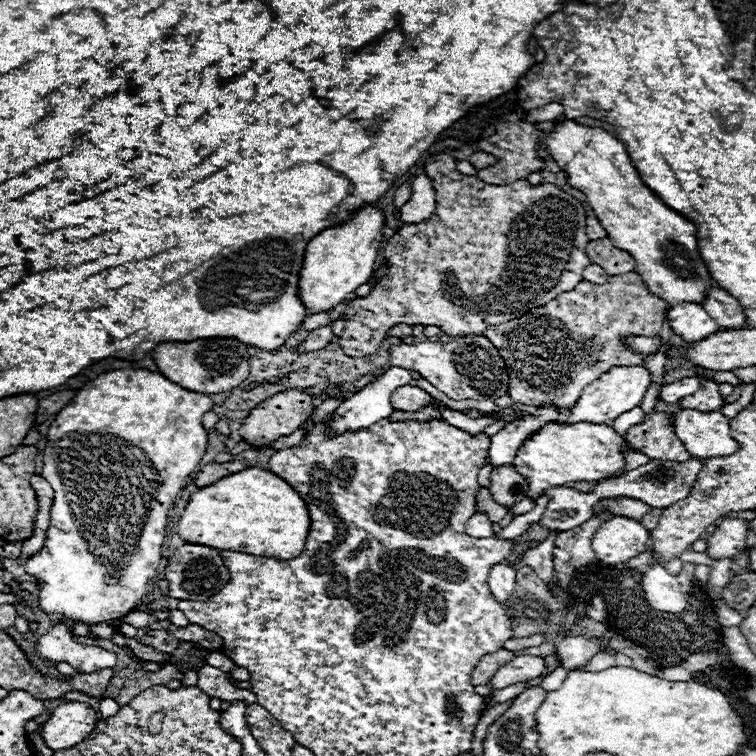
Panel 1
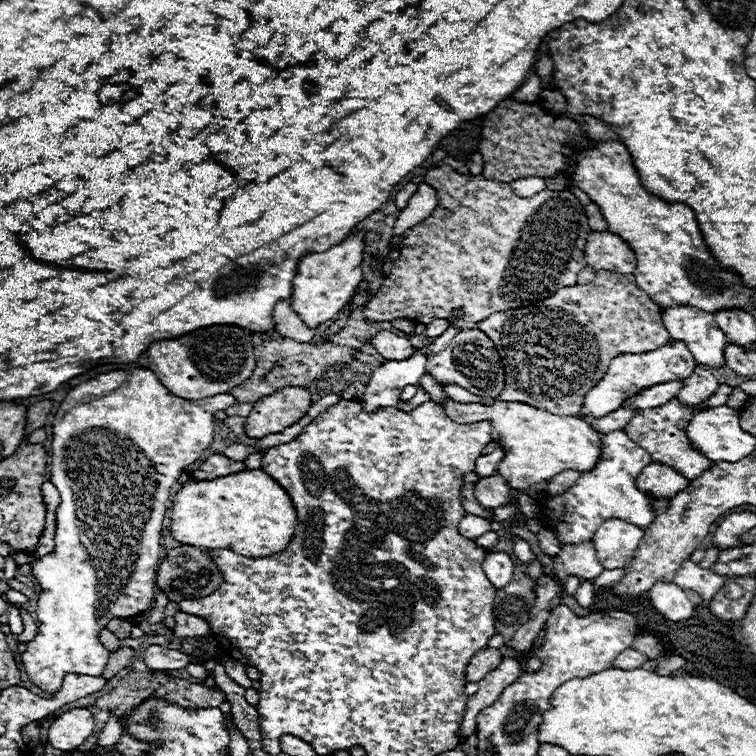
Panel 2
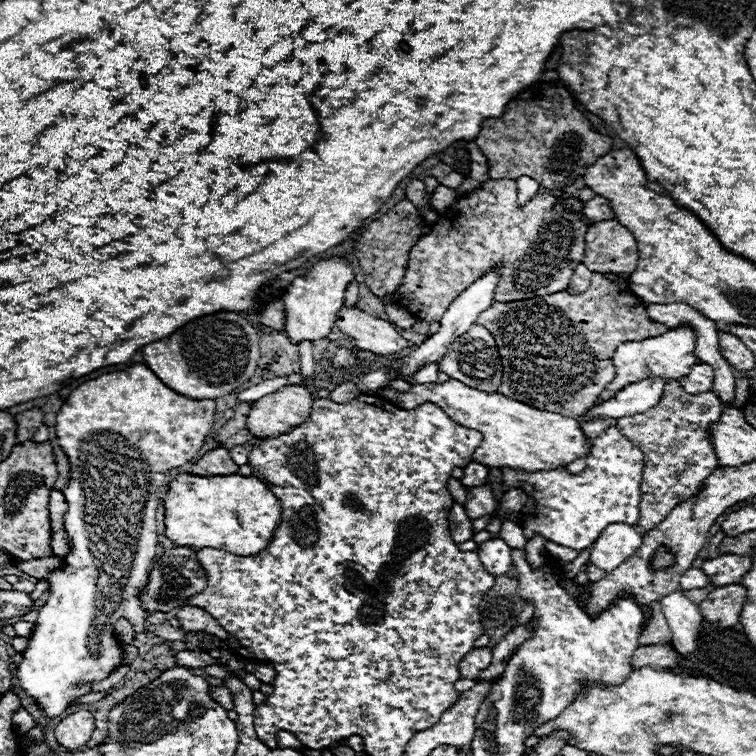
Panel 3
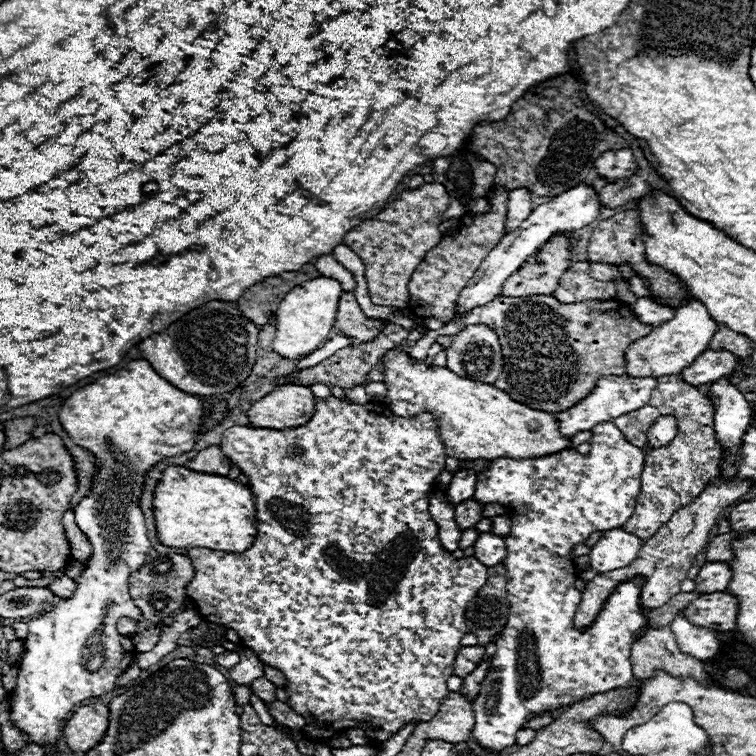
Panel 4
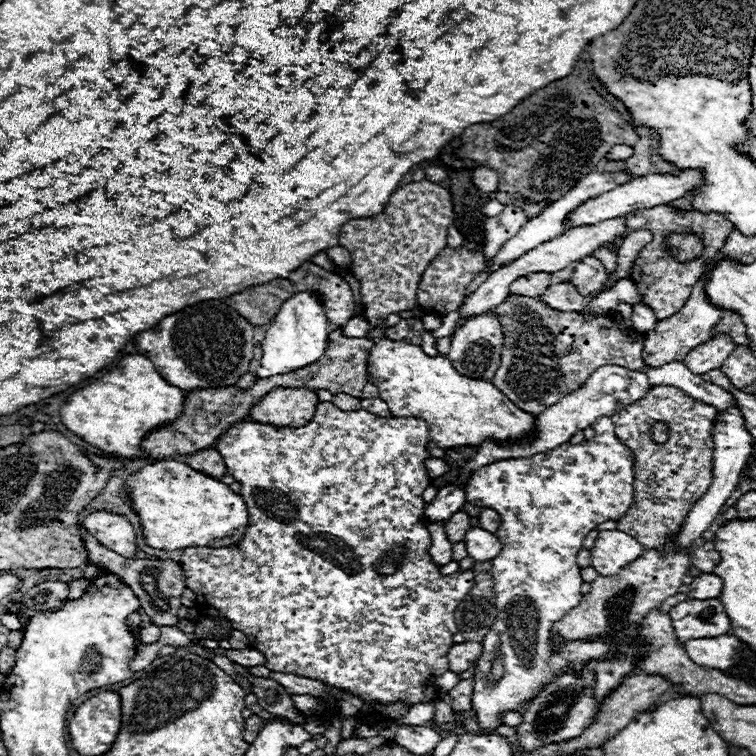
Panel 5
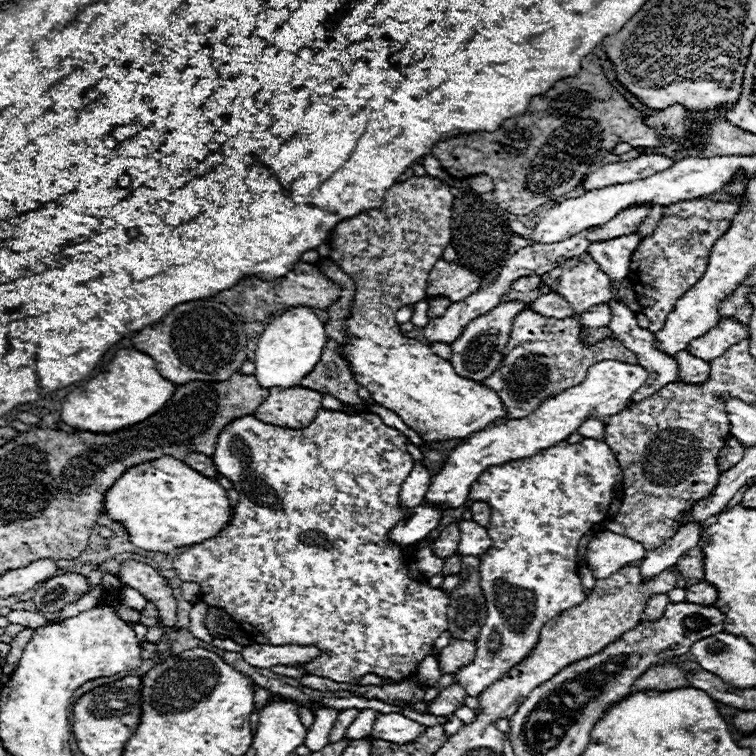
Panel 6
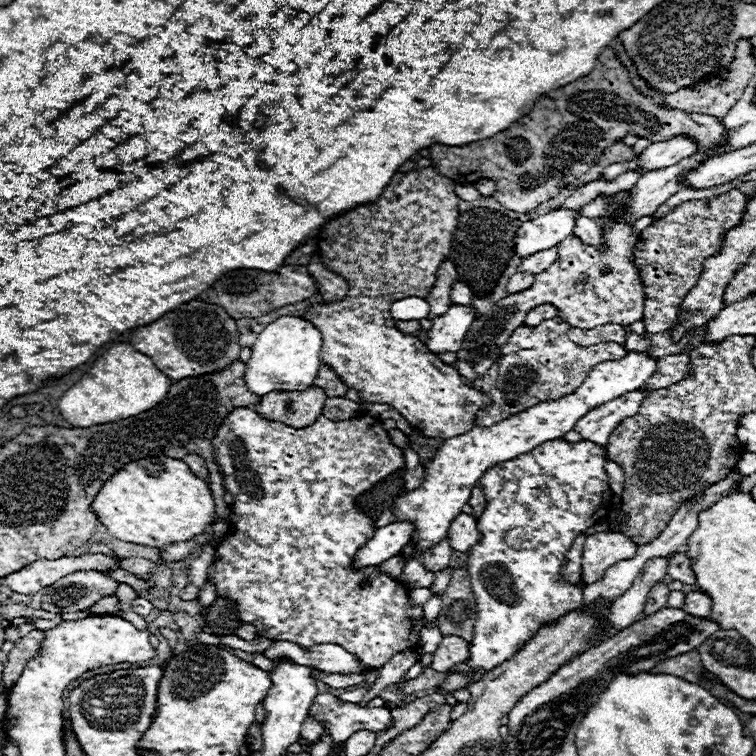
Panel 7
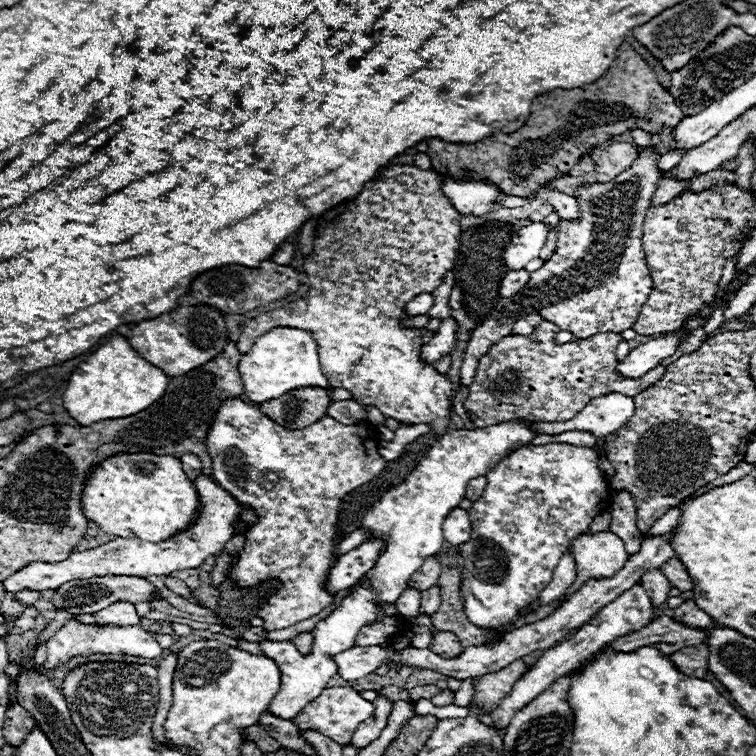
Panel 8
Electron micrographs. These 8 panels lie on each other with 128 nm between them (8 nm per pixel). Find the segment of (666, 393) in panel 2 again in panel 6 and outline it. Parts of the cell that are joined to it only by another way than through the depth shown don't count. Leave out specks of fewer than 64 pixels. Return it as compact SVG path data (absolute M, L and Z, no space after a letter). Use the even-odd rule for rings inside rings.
M616 360L596 362L588 370L588 376L582 384L568 388L566 392L554 398L544 400L530 416L508 420L504 424L494 424L468 436L458 448L454 448L442 472L432 478L424 502L446 504L446 508L458 508L466 504L468 488L488 466L504 464L504 462L520 460L520 458L530 458L536 452L542 452L544 448L552 448L560 444L562 440L566 440L572 432L580 428L584 420L590 420L590 418L600 420L600 418L622 412L628 400L632 398L632 394L644 386L646 378L648 378L648 372L640 364L624 364Z

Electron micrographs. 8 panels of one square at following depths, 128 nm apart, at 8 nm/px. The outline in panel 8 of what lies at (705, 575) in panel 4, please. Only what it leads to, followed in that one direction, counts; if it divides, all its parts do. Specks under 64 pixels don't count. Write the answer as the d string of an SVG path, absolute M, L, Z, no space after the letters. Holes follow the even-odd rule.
M684 600L678 608L674 608L672 618L692 628L706 628L706 630L714 628L714 620L706 612L702 612L694 600Z

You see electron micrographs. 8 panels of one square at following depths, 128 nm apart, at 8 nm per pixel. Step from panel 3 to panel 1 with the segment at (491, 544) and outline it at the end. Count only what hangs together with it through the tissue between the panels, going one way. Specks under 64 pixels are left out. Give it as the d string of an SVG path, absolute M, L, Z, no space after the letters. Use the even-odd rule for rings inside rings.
M508 562L496 564L488 576L488 586L492 596L496 596L496 602L506 604L508 596L512 596L512 588L516 586L516 570Z

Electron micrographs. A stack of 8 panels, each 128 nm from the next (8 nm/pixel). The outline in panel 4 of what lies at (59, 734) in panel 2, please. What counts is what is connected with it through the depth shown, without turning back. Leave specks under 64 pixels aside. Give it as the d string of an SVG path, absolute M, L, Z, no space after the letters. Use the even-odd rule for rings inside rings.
M90 704L80 706L70 716L70 720L64 724L62 736L70 750L88 752L104 738L106 728L108 728L108 706Z

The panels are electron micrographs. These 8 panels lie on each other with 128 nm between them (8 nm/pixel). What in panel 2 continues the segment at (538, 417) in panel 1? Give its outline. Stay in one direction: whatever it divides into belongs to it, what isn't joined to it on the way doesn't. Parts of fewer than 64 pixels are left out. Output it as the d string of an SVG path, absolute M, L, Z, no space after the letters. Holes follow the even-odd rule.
M492 442L492 444L488 444L488 448L484 448L484 452L480 454L480 460L476 460L476 470L474 472L480 478L492 476L492 474L496 474L498 464L502 462L502 458L504 458L502 446L498 442Z

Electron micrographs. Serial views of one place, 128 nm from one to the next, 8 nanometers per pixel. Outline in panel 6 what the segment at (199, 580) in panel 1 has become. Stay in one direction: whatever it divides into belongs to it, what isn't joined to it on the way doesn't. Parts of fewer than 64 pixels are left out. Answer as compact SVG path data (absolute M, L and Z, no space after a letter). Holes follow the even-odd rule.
M126 560L120 566L120 582L122 586L138 590L148 602L152 602L158 610L158 620L162 626L174 628L178 622L176 616L176 598L172 594L172 588L160 572L148 564Z

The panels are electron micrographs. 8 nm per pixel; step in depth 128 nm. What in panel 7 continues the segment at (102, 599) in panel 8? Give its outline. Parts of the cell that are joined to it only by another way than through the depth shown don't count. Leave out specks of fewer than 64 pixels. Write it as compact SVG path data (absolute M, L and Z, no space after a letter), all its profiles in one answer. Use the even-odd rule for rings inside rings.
M74 572L72 576L60 578L56 584L50 584L42 590L42 602L40 608L52 614L66 614L66 612L78 612L90 608L94 602L106 596L114 596L118 582L106 578L102 572Z

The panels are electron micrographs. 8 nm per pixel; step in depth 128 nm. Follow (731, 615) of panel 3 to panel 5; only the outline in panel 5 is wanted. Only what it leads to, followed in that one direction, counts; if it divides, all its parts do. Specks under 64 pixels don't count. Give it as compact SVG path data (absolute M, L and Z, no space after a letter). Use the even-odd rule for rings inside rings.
M720 598L680 602L670 610L670 620L680 644L692 638L714 638L730 630L730 618Z

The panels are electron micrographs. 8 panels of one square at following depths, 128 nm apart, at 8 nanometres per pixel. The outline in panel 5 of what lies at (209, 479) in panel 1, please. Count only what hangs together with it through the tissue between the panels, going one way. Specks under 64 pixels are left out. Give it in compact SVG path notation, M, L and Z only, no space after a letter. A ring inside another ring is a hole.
M208 448L204 452L196 452L196 454L184 456L182 462L188 464L190 468L194 468L198 472L204 472L208 476L214 476L214 478L222 478L226 474L226 464L224 464L220 452L214 450L214 448Z

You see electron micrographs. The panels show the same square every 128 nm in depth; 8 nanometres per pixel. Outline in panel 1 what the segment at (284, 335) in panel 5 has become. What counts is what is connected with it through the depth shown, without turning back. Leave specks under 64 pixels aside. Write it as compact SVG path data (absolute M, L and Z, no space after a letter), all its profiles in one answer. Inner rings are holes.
M364 204L356 210L352 220L340 224L338 228L326 228L316 236L304 254L304 268L300 272L300 296L308 312L316 314L320 310L330 310L346 300L360 284L368 282L370 274L376 270L376 256L382 242L384 210L374 204Z

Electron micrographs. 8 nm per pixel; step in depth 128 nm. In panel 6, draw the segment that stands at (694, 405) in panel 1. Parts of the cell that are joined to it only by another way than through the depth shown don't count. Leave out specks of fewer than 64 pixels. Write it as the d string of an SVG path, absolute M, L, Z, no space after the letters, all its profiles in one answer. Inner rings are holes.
M720 320L720 324L716 324L716 328L712 328L710 332L706 332L706 336L694 340L688 346L688 352L704 362L712 362L720 358L732 344L744 338L748 338L748 328L744 328L734 320Z

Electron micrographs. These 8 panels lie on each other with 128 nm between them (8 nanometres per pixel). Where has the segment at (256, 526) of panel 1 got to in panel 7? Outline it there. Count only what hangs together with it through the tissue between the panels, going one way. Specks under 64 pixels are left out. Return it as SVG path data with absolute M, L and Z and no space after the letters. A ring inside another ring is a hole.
M142 458L126 464L96 494L92 510L96 510L96 516L114 538L148 548L192 540L192 536L208 532L216 520L216 506L208 482L194 476L176 458Z

